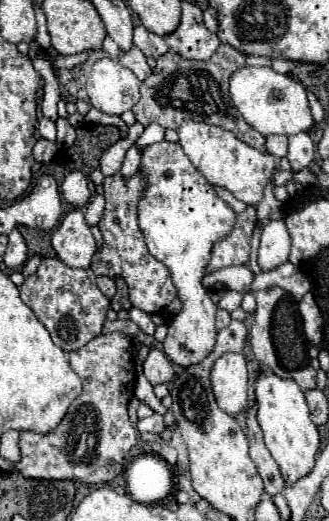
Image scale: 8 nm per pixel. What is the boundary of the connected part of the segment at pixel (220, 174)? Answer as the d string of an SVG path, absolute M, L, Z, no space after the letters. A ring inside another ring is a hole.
M185 120L179 128L179 144L193 166L213 184L227 188L235 198L249 206L257 206L263 198L263 188L273 176L275 158L271 154L263 154L241 140L237 140L229 130L209 126L205 122L191 122Z

